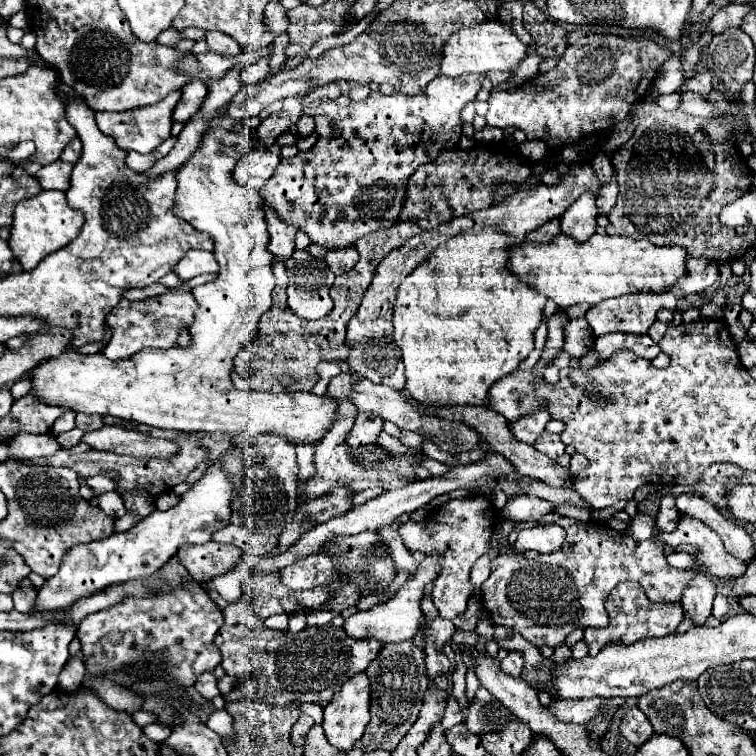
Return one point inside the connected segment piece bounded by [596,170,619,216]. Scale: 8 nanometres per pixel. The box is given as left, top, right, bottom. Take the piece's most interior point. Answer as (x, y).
(605, 202)

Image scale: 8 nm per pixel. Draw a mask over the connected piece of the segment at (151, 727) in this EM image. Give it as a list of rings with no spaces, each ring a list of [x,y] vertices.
[[[148,724],[148,726],[144,726],[144,732],[150,740],[156,740],[156,742],[162,742],[170,736],[170,728],[166,728],[162,724]]]

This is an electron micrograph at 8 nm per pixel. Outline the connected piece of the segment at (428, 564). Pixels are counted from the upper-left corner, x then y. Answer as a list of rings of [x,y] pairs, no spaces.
[[[426,556],[426,560],[418,564],[416,572],[396,590],[396,594],[388,602],[384,602],[380,606],[374,606],[366,612],[356,612],[346,620],[344,630],[348,632],[348,636],[354,636],[358,640],[374,638],[374,640],[382,640],[382,642],[412,640],[418,634],[420,626],[422,626],[420,602],[422,602],[422,596],[424,596],[424,588],[426,588],[426,584],[430,584],[438,578],[440,568],[442,568],[440,556]]]

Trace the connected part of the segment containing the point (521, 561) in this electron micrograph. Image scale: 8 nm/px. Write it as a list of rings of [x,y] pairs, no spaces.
[[[558,516],[558,524],[566,530],[562,548],[558,552],[540,554],[534,560],[526,560],[522,552],[514,550],[520,530],[520,526],[516,526],[508,536],[510,548],[492,560],[490,578],[482,584],[482,606],[490,614],[490,622],[514,628],[538,648],[562,646],[566,636],[576,628],[608,626],[604,602],[622,580],[638,582],[654,603],[672,604],[680,602],[688,582],[694,578],[692,570],[672,568],[662,552],[662,542],[654,538],[640,542],[630,534],[564,516]]]

